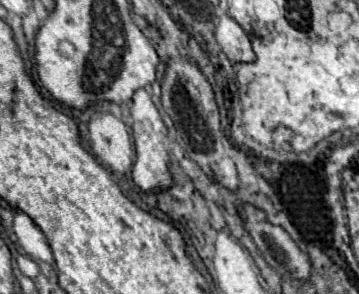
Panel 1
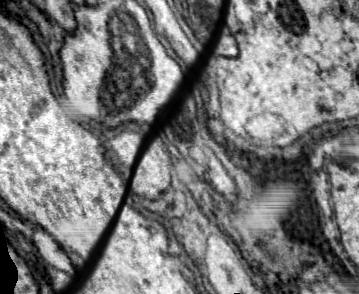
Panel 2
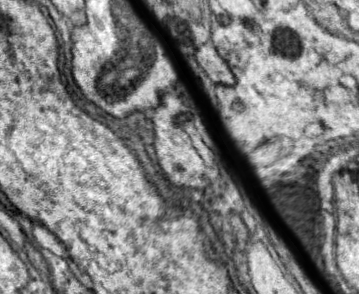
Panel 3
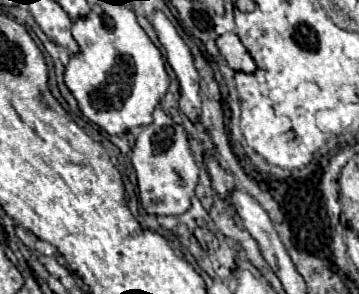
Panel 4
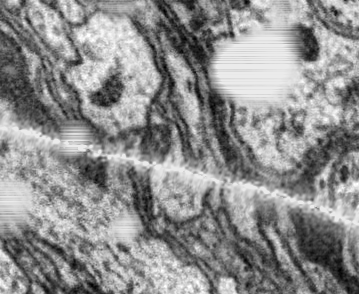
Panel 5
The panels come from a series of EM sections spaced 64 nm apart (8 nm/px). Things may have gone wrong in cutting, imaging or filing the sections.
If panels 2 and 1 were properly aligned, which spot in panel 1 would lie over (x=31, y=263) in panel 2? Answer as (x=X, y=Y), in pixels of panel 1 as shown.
(x=11, y=252)

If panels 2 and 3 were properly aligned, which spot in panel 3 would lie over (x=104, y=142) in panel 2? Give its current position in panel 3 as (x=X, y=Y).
(x=106, y=124)

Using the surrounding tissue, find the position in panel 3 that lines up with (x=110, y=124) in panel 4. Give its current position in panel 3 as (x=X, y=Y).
(x=124, y=113)

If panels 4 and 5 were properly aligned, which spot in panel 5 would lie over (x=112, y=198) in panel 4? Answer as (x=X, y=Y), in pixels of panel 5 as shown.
(x=120, y=200)

